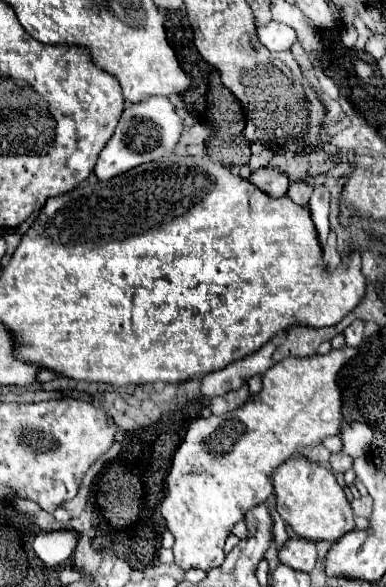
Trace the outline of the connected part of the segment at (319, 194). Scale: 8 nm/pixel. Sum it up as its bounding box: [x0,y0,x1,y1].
[310,185,330,243]

